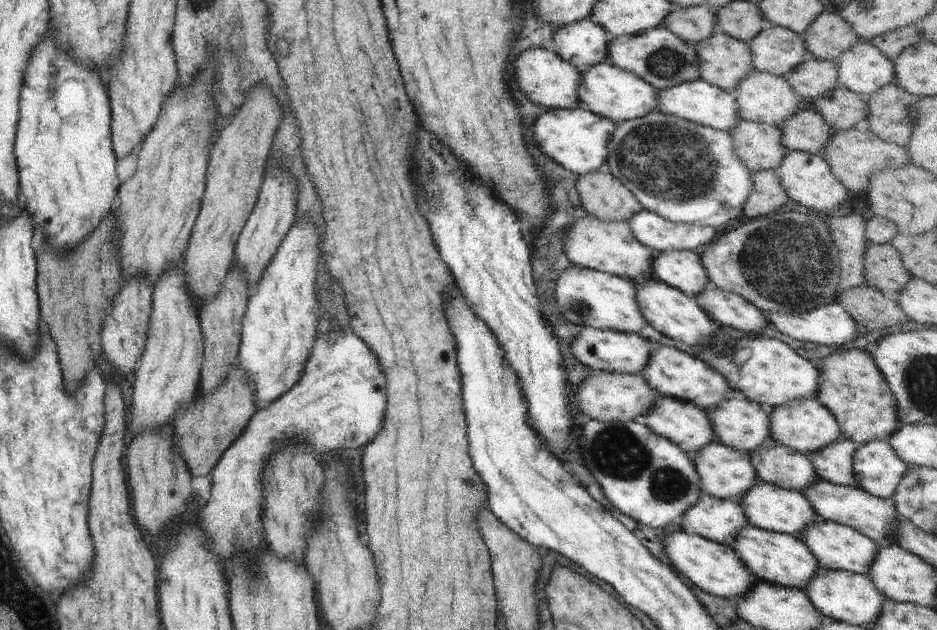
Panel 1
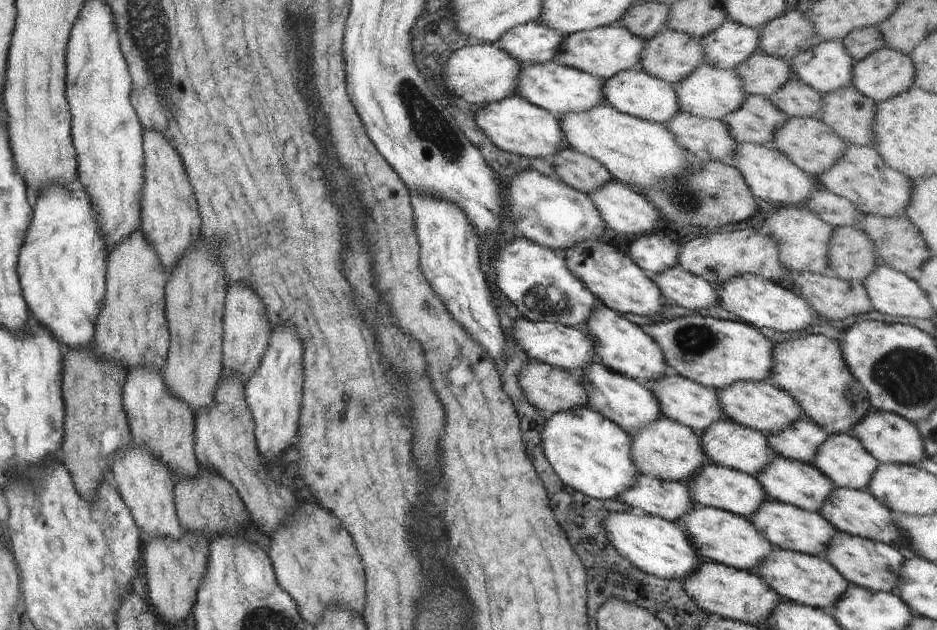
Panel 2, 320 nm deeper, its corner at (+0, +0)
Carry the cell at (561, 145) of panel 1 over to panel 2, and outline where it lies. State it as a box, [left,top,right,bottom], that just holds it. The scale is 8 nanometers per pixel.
[476,95,567,158]

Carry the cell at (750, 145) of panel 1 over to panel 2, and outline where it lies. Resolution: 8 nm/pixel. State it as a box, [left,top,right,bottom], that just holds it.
[664,111,737,163]

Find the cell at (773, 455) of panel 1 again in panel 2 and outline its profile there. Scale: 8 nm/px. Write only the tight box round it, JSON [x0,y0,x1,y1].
[700,417,776,476]

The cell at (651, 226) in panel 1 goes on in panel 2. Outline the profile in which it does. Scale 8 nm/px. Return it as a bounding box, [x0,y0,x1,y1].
[587,178,666,234]

